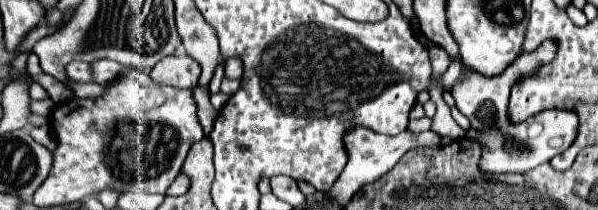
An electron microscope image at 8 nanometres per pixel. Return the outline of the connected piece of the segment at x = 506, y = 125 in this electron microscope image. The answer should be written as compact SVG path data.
M547 40L533 54L521 56L517 60L519 64L513 62L507 70L503 70L503 74L487 78L483 74L467 70L469 78L455 84L453 98L457 102L457 108L471 122L465 136L483 148L481 160L479 160L479 168L483 172L499 172L499 174L529 172L529 170L537 168L539 164L549 162L553 156L561 154L563 150L567 150L567 146L571 146L571 142L575 140L579 120L577 120L577 114L571 110L543 110L543 112L539 112L539 114L535 114L519 124L513 124L511 120L507 120L509 92L511 92L511 86L515 84L517 76L531 74L541 64L551 62L555 58L555 50L557 50L555 42Z

